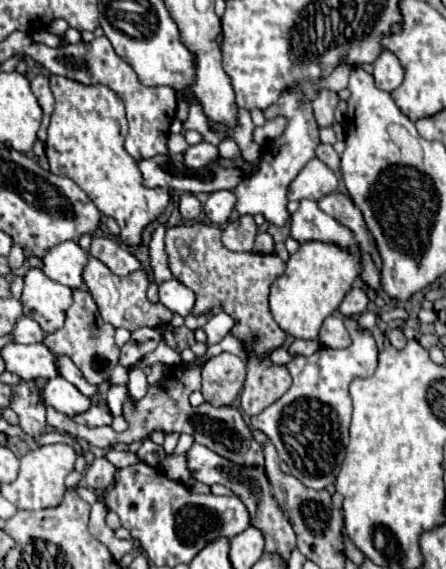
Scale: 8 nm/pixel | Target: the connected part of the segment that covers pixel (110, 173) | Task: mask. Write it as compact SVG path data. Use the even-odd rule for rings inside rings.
M51 75L49 83L55 95L55 109L45 141L49 169L75 181L103 215L113 217L121 227L119 237L127 245L139 245L143 227L167 207L169 191L163 187L143 187L137 162L123 147L127 121L121 99L103 85L85 87L59 75Z

